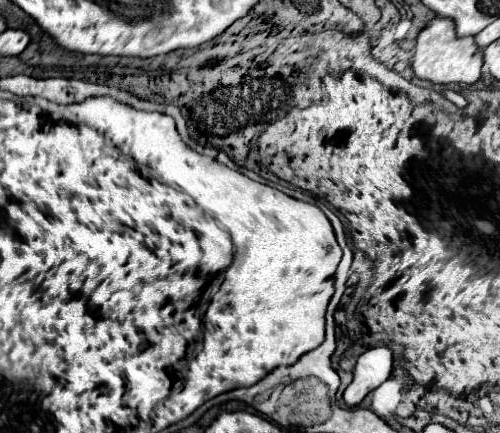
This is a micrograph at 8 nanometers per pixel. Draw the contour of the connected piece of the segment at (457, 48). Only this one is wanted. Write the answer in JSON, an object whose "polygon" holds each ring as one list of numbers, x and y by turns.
{"polygon":[[436,16,418,34,412,70,420,80,428,80,432,84,450,84,450,82,474,84,480,78,480,70,482,70,482,50,476,46,472,36,458,38,452,20]]}

